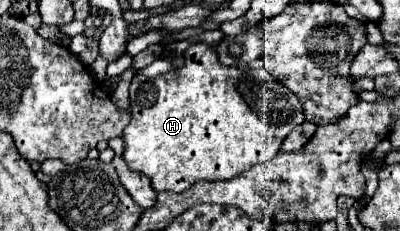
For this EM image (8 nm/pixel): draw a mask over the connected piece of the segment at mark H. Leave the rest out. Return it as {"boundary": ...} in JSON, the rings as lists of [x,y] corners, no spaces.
{"boundary":[[[192,44],[184,52],[184,58],[186,64],[178,70],[156,78],[134,76],[130,84],[132,122],[124,128],[122,158],[130,170],[146,174],[156,192],[184,192],[200,180],[232,180],[254,164],[272,160],[280,152],[284,138],[304,122],[302,106],[294,92],[282,88],[266,68],[250,72],[234,66],[226,68],[208,44]]]}

